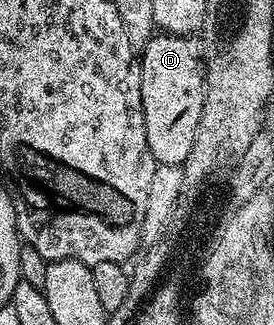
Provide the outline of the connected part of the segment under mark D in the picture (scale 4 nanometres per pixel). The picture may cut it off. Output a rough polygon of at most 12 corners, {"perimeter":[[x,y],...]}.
{"perimeter":[[153,34],[139,57],[148,149],[187,158],[202,118],[205,50]]}

